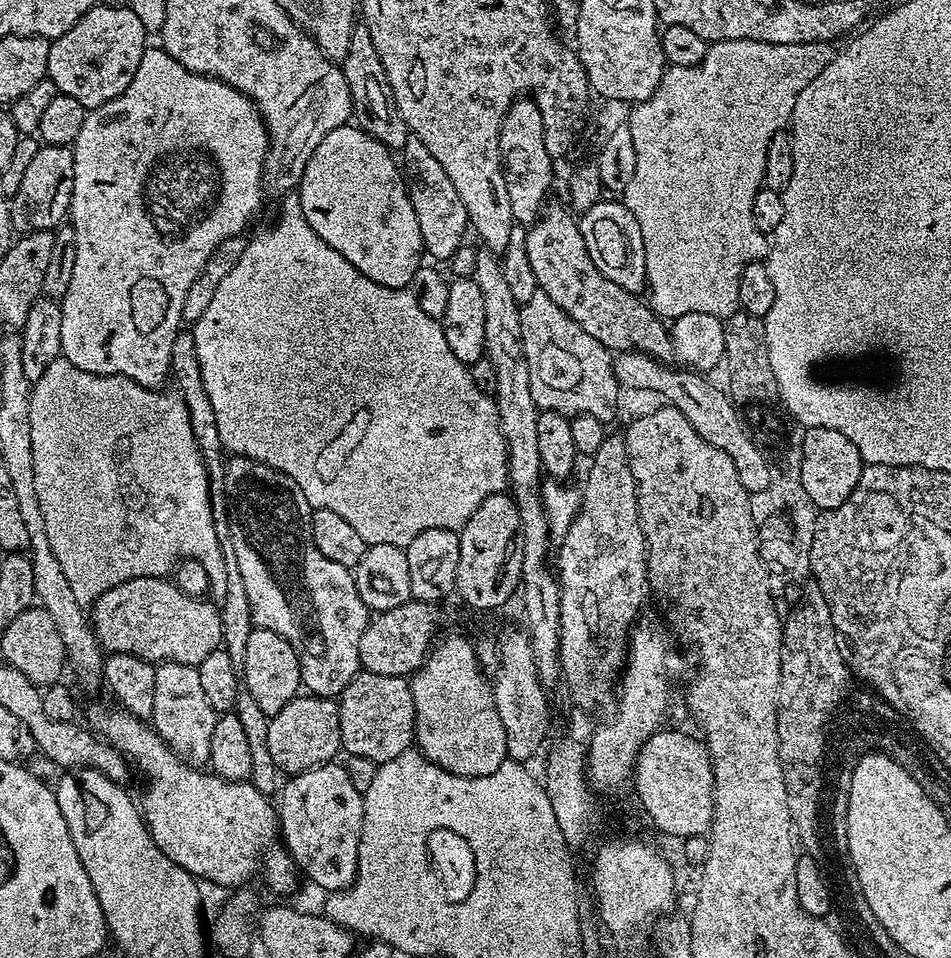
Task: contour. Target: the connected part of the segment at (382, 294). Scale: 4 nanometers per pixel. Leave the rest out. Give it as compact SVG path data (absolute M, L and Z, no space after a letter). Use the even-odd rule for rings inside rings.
M288 194L285 196L288 197L284 200L284 213L281 214L280 221L277 222L274 228L268 228L265 232L258 233L253 240L249 239L245 243L242 254L236 265L230 270L230 274L226 274L226 278L222 278L222 282L218 282L218 290L214 290L214 298L211 300L210 306L206 306L202 318L198 318L190 328L194 336L194 350L197 351L198 362L201 364L202 382L205 384L206 394L209 396L210 403L214 408L218 434L223 447L231 455L245 456L251 460L269 464L274 470L294 478L294 482L298 482L298 486L302 486L302 494L306 494L306 498L313 509L334 510L334 514L346 518L346 522L350 522L350 526L354 526L354 530L358 530L358 534L362 534L365 545L389 544L403 550L407 548L410 542L414 542L414 538L418 534L422 534L422 530L430 530L431 528L459 530L463 528L465 522L470 518L470 514L474 514L474 510L478 510L478 506L482 504L484 499L490 494L504 492L508 488L508 447L500 429L500 419L498 418L495 399L489 393L478 390L478 386L474 386L474 378L470 378L469 365L462 363L462 361L450 354L450 346L446 342L443 323L440 320L430 318L422 311L422 306L418 306L418 298L414 298L411 290L408 288L380 286L378 282L366 278L366 274L362 274L350 262L346 262L346 258L342 258L342 254L338 254L338 250L331 248L309 224L304 223L303 219L298 215L300 210L299 195ZM372 292L376 292L378 299L388 301L385 304L375 304L372 301Z

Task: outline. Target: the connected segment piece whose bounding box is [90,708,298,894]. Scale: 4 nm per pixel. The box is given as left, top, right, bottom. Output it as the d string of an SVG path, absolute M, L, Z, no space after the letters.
M100 708L92 716L91 727L108 743L121 752L124 759L140 767L142 775L148 779L144 788L142 815L152 841L166 854L166 858L182 866L191 876L212 884L221 884L227 890L235 890L249 883L248 879L264 864L264 880L276 892L295 893L298 888L298 869L287 848L278 844L278 812L273 801L263 796L251 782L223 780L211 770L201 770L181 760L177 752L163 740L147 719L123 710L111 712Z

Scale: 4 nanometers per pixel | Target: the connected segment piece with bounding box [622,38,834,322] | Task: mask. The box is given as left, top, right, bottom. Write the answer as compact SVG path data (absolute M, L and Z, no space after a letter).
M720 38L709 47L699 67L676 64L665 67L662 82L658 82L654 94L650 94L650 98L646 98L629 111L632 113L626 117L626 123L634 140L637 161L634 176L630 178L630 184L622 193L622 203L630 210L630 214L634 214L634 218L638 218L638 227L642 229L642 246L646 250L646 278L648 279L646 300L657 316L668 322L673 322L680 315L691 313L705 313L727 318L739 309L739 276L747 264L765 259L769 245L765 233L759 232L754 226L752 211L754 210L754 194L758 194L764 182L770 138L774 138L776 132L783 132L789 127L794 102L798 102L798 94L802 94L802 90L806 90L808 83L818 78L822 70L826 70L826 66L834 55L832 47L833 45L826 40L815 40L809 44L799 42L771 44L762 42L758 38Z

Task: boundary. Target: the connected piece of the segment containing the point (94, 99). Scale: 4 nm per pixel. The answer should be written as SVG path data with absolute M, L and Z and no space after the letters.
M131 7L91 8L82 19L74 22L74 26L70 26L70 30L66 30L66 34L51 41L47 79L54 82L57 93L74 98L85 110L102 106L118 98L122 90L130 86L138 62L142 62L146 47L144 37L144 26Z

